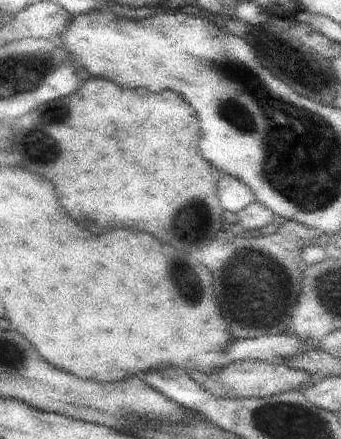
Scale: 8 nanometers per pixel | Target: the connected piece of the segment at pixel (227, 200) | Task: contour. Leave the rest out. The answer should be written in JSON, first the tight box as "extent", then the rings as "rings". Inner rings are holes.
{"extent":[217,172,257,213],"rings":[[[221,172],[217,193],[224,211],[240,213],[257,200],[255,193],[241,179]]]}

